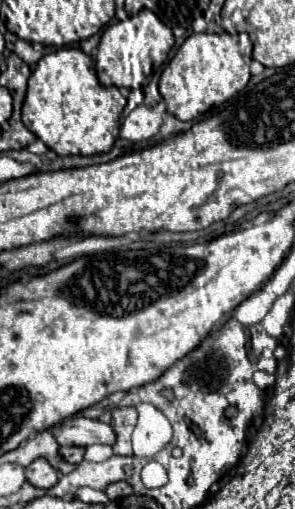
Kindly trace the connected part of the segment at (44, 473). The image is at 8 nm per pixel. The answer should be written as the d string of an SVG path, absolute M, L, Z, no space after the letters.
M35 460L33 464L27 466L25 478L27 478L27 482L29 482L31 486L49 490L49 488L53 488L55 482L57 482L57 470L55 470L47 460Z

